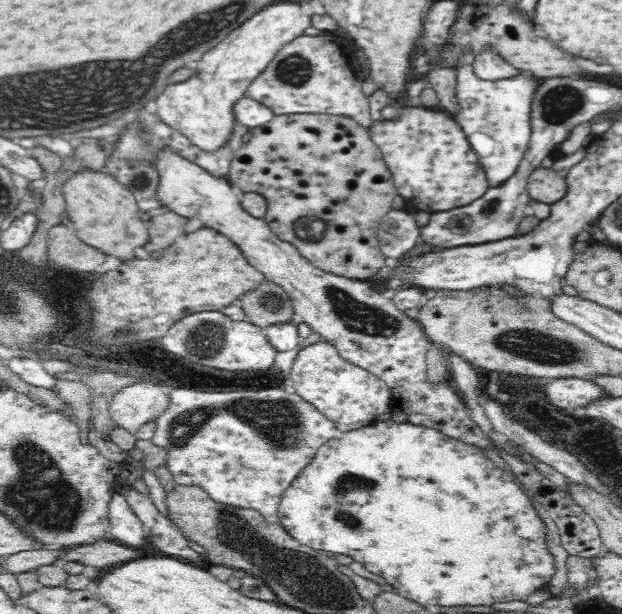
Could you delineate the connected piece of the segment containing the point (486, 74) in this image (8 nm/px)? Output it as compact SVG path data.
M494 45L482 47L475 55L473 69L475 76L482 80L498 80L514 76L520 71L514 68L498 51Z

